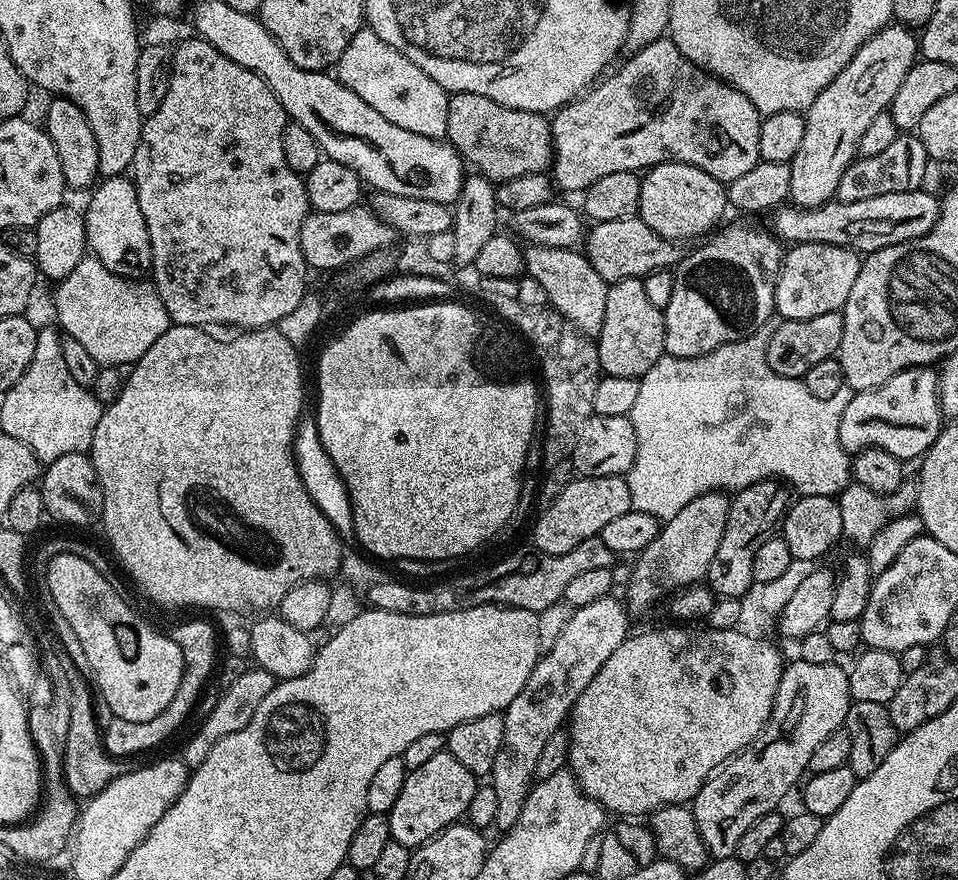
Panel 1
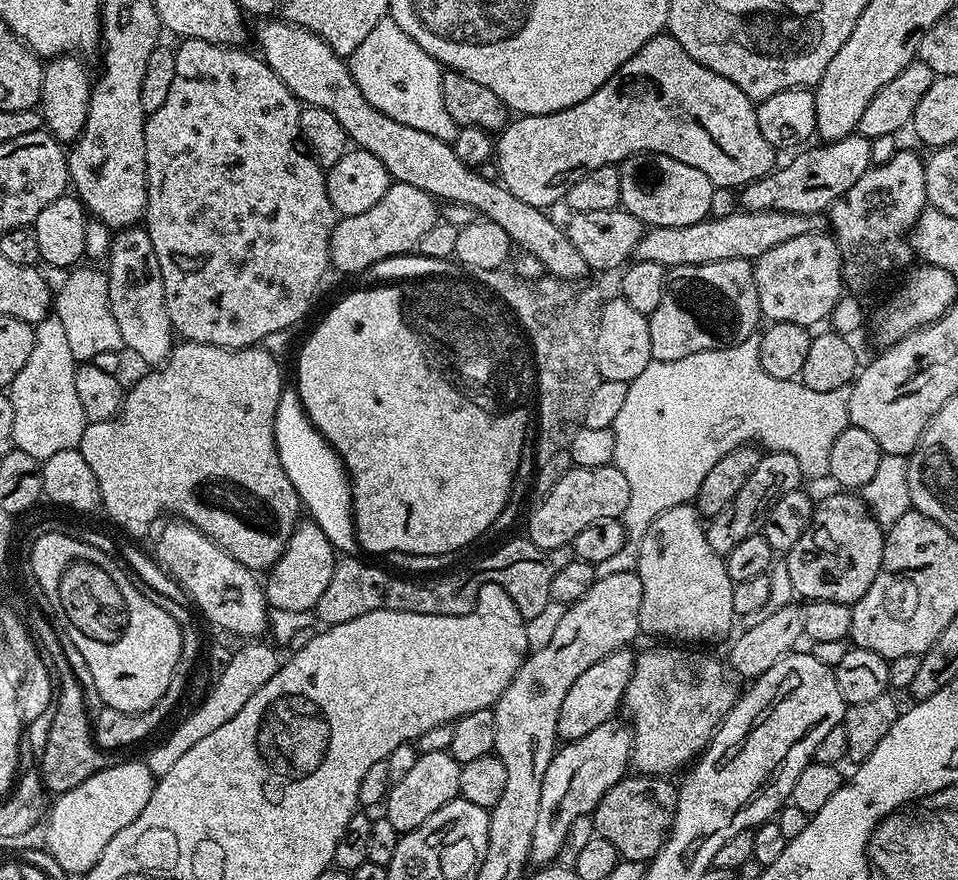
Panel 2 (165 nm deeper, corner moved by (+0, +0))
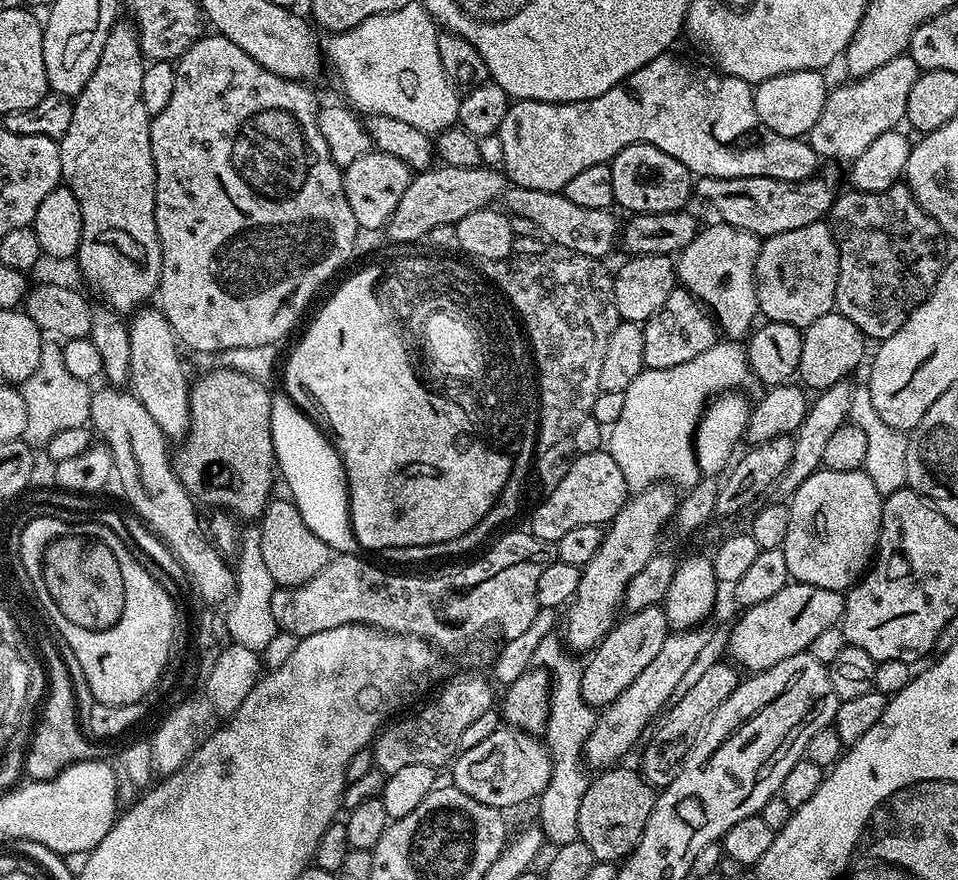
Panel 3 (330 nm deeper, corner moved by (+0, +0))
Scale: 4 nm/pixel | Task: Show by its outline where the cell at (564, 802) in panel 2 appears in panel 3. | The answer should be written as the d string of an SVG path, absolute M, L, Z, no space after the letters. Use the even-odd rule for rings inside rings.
M701 626L669 631L666 642L662 642L662 650L658 650L658 655L650 661L650 666L646 666L646 670L642 670L642 674L638 674L638 678L634 678L634 682L630 682L630 686L626 686L622 694L618 694L614 703L597 715L594 730L584 743L585 761L593 769L596 767L596 770L607 770L619 765L623 761L620 759L636 743L637 745L641 743L650 725L665 711L666 705L681 691L682 685L689 679L688 671L695 666L696 659L703 654L704 647L708 644L706 629L707 627Z

